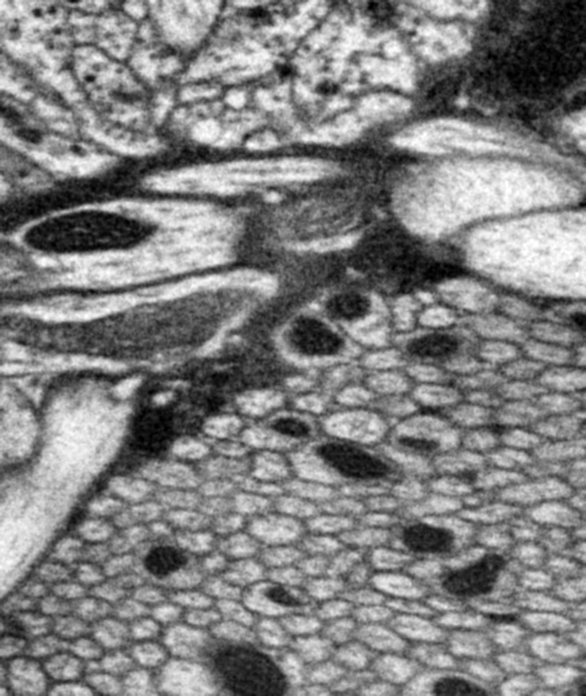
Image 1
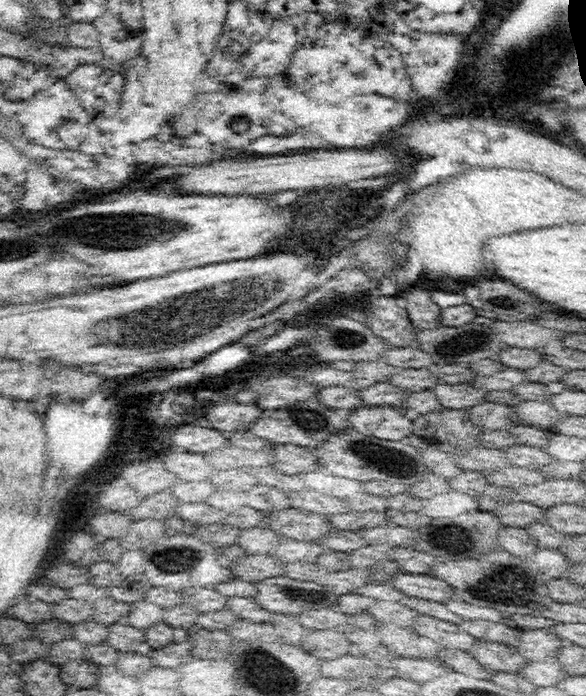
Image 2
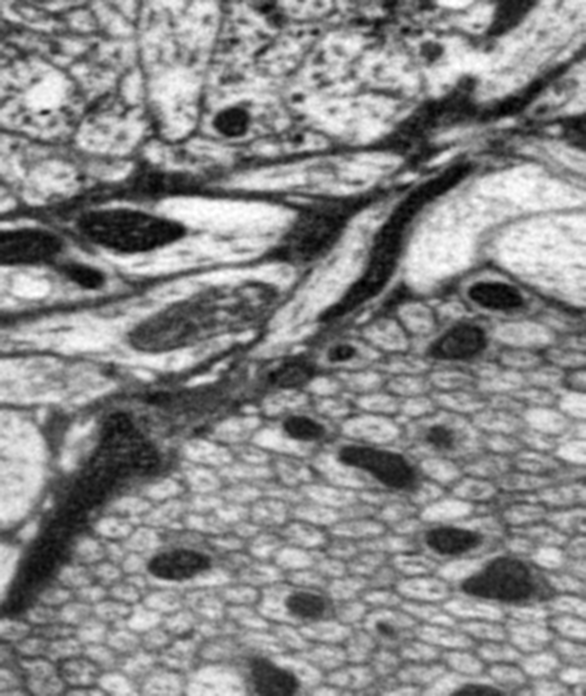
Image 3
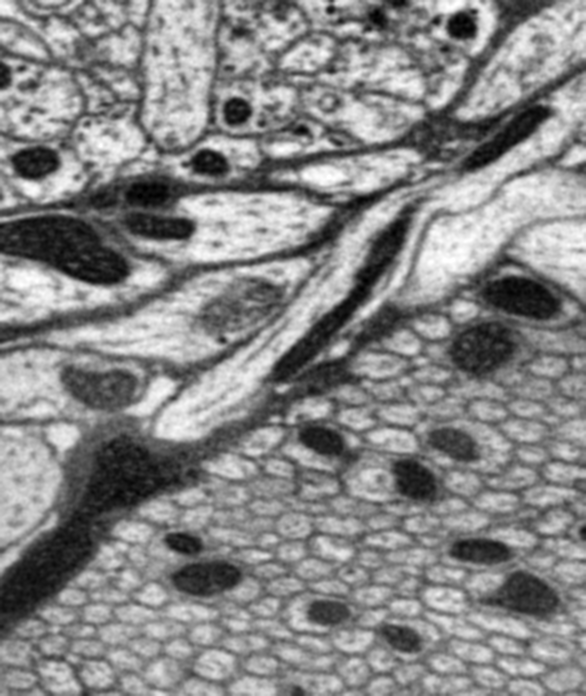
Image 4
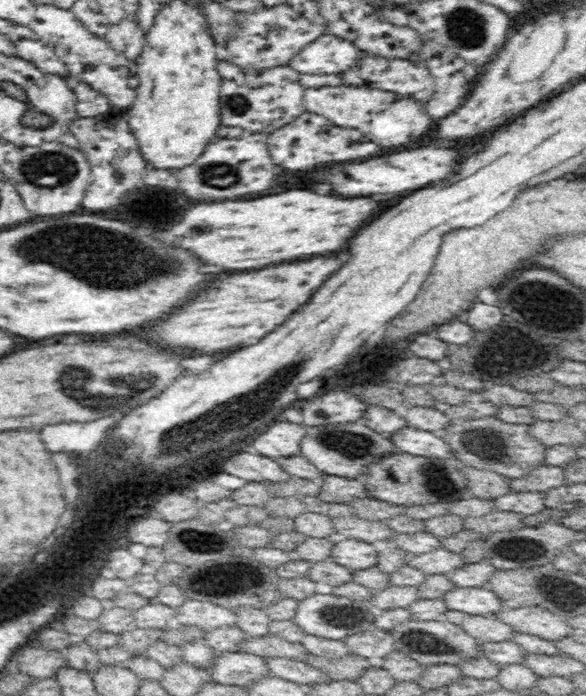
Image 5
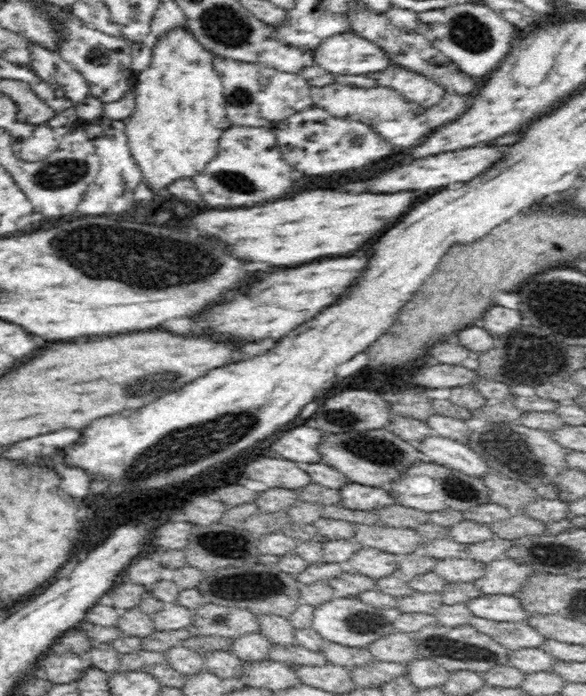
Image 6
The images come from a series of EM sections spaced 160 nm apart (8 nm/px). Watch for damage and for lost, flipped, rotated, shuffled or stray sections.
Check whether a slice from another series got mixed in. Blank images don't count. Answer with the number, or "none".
none

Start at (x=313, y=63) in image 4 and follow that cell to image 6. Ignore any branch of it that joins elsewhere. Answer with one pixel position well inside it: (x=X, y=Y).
(x=348, y=54)

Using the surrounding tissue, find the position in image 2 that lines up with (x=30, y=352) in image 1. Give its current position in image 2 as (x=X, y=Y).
(x=27, y=346)

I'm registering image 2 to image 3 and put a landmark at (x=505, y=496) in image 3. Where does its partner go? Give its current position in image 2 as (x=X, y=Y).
(x=502, y=494)

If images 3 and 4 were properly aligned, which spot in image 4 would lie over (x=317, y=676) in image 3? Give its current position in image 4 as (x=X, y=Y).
(x=321, y=678)

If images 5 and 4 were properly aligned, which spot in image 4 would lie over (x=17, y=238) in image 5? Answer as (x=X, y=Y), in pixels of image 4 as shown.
(x=13, y=229)

